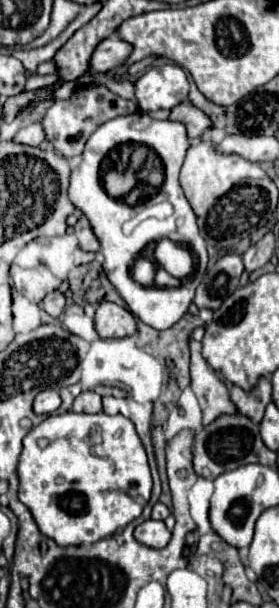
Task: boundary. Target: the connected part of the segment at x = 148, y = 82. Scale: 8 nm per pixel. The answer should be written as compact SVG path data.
M162 65L136 81L136 99L142 111L172 109L188 99L188 89L188 77L178 65Z

